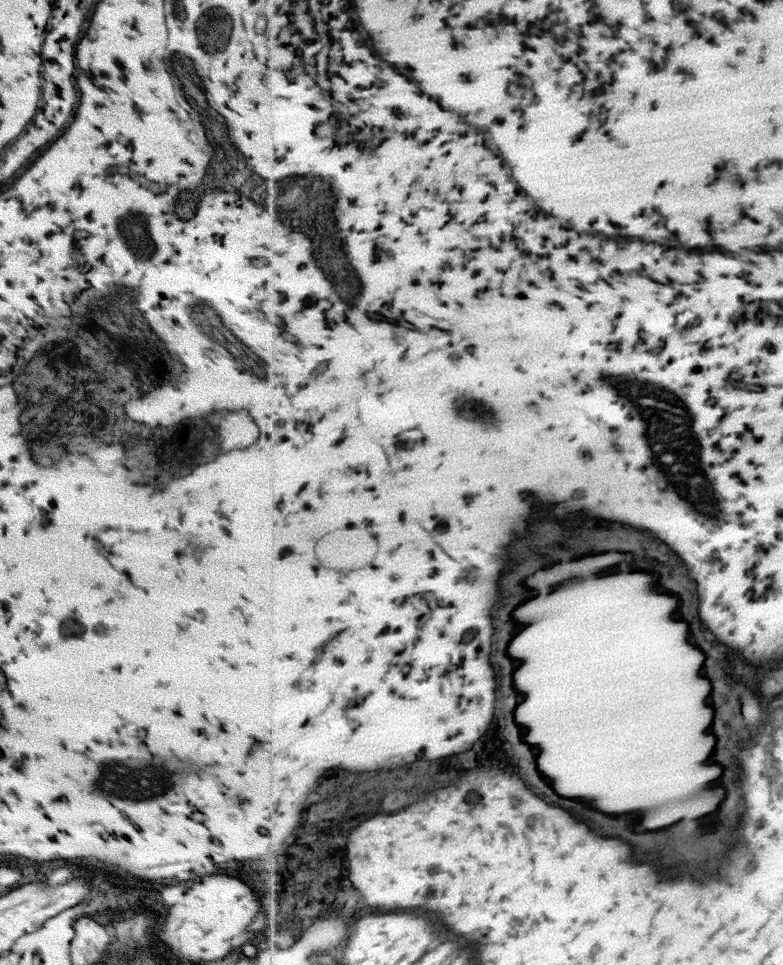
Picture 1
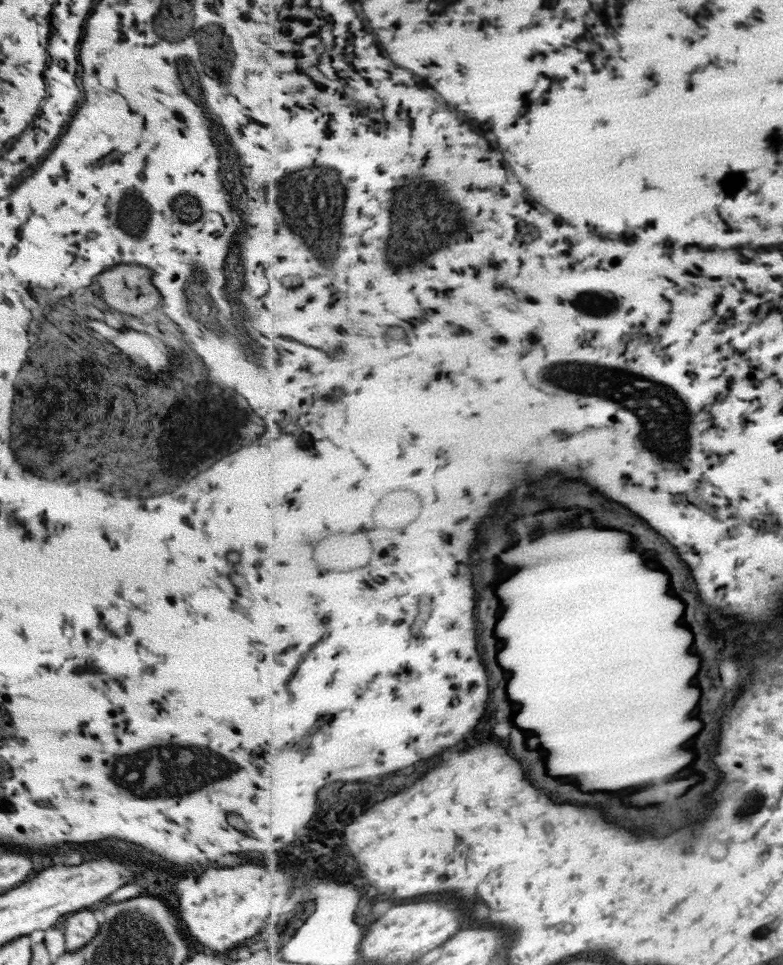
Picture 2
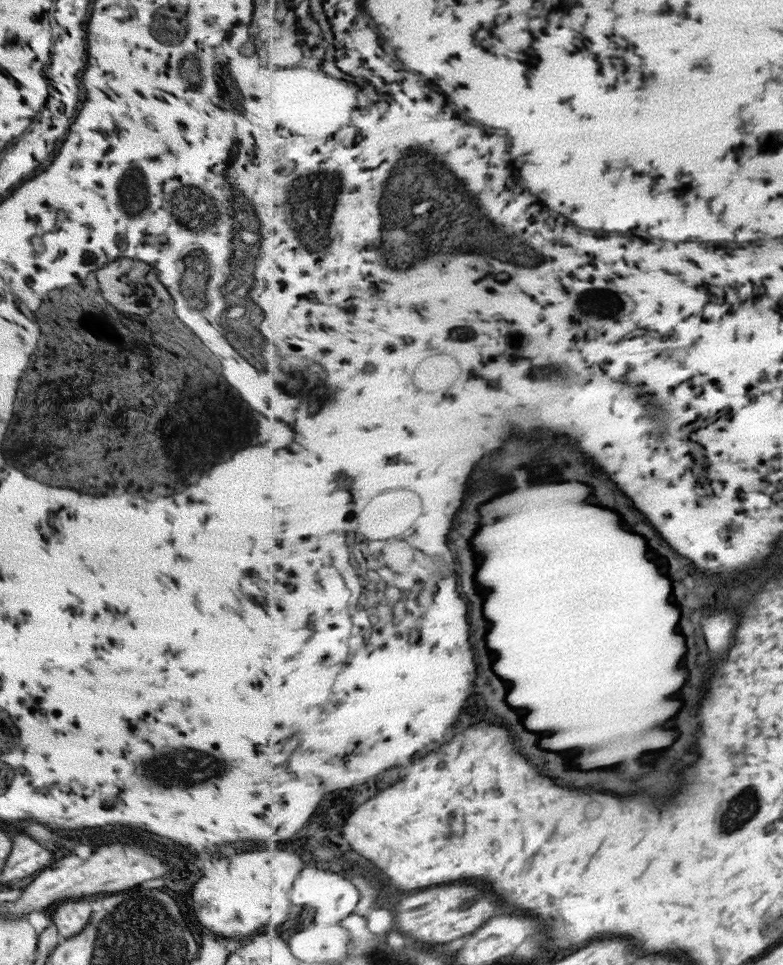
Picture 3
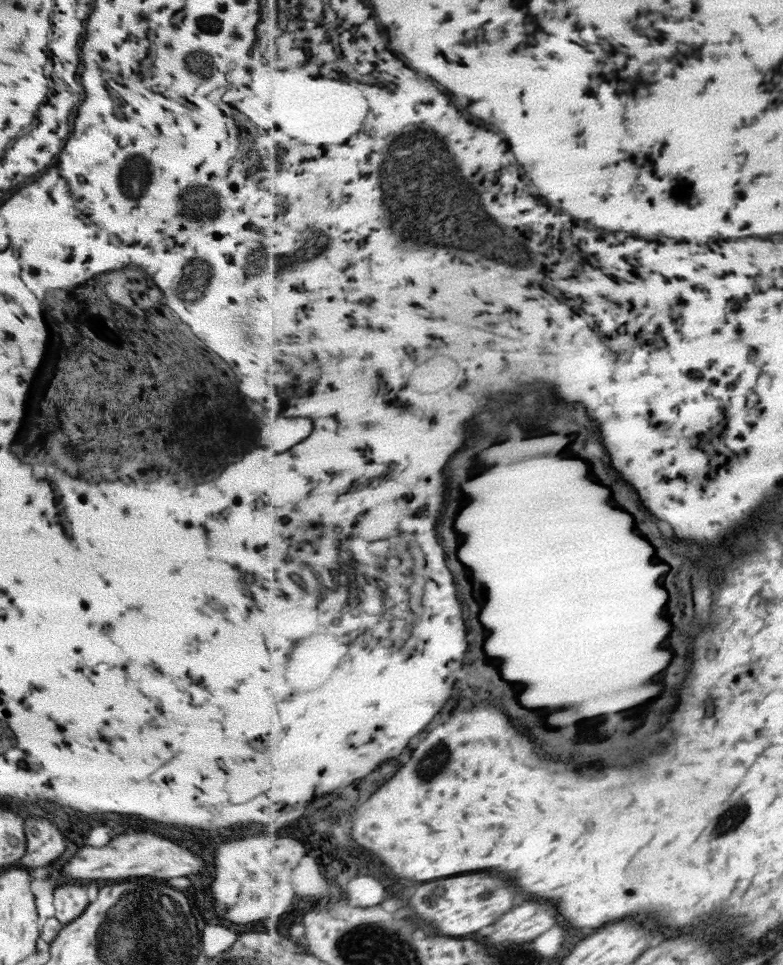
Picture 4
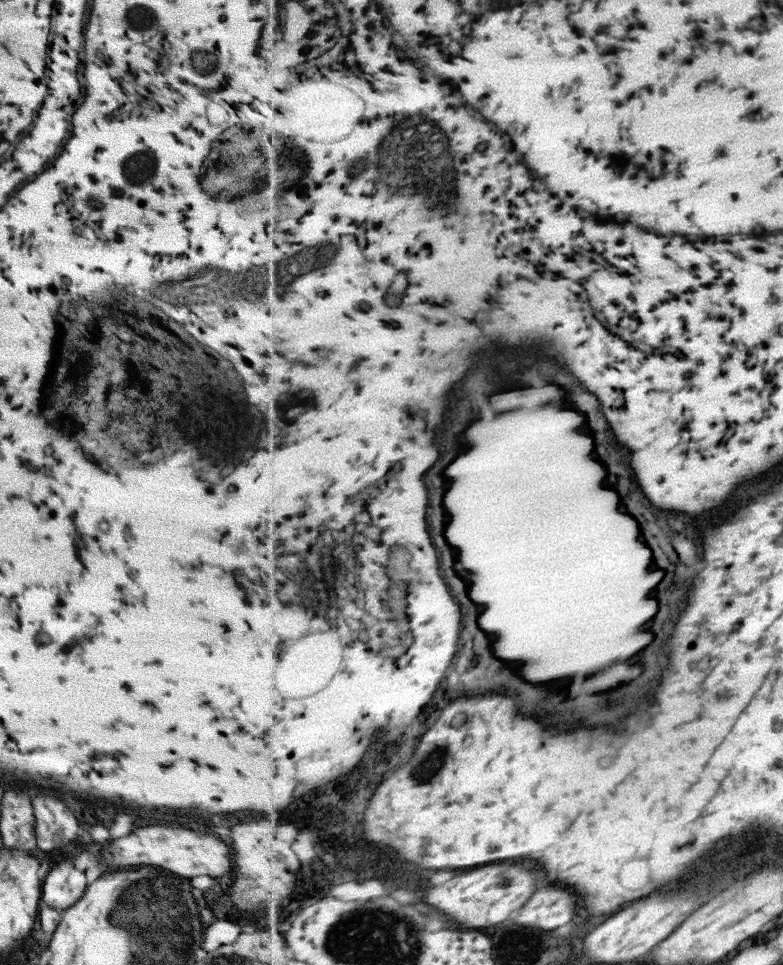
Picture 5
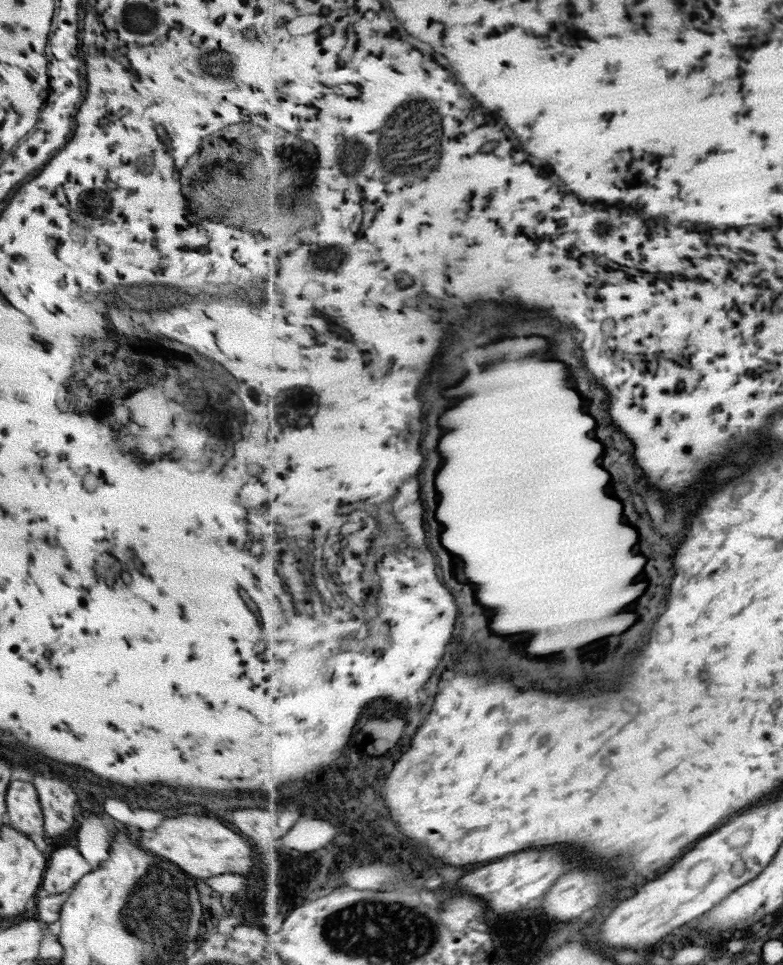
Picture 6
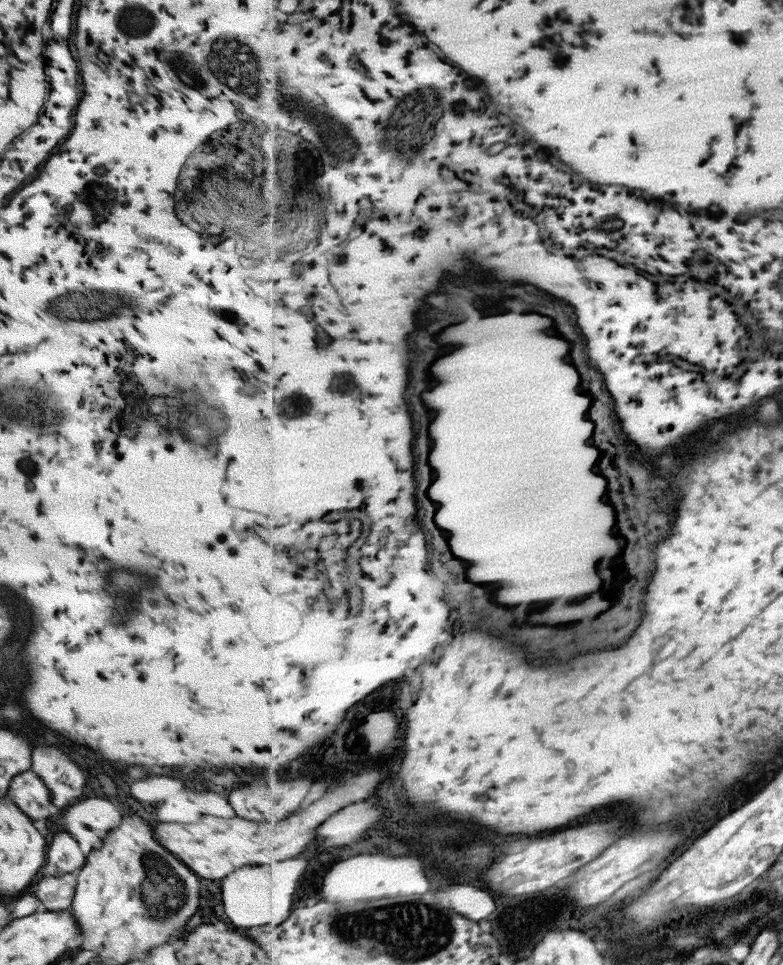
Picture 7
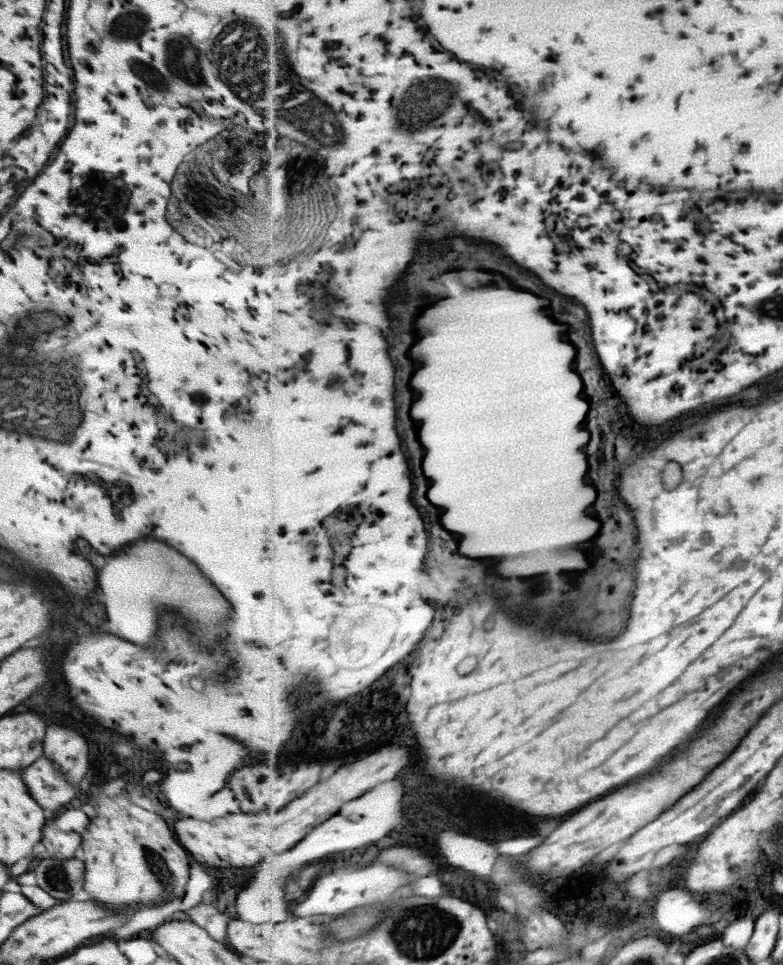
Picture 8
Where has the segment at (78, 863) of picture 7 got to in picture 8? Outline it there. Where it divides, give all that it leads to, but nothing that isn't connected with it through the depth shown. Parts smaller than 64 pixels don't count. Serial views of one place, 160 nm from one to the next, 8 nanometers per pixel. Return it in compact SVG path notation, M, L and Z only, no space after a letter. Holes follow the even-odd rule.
M45 823L42 826L41 844L49 858L65 860L79 856L80 836L73 831L55 829Z

